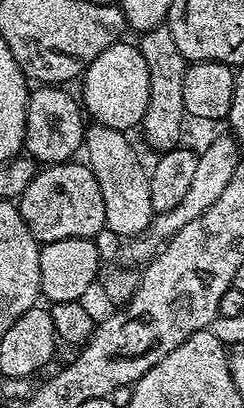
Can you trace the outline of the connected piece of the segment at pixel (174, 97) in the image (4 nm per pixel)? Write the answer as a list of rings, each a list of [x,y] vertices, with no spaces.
[[[166,24],[158,25],[142,33],[137,44],[145,59],[145,67],[149,67],[149,107],[145,107],[145,115],[141,122],[143,137],[155,148],[155,151],[174,149],[180,144],[179,136],[183,133],[183,121],[185,122],[184,80],[189,63],[183,58],[181,51],[177,51],[173,31],[169,31]]]

